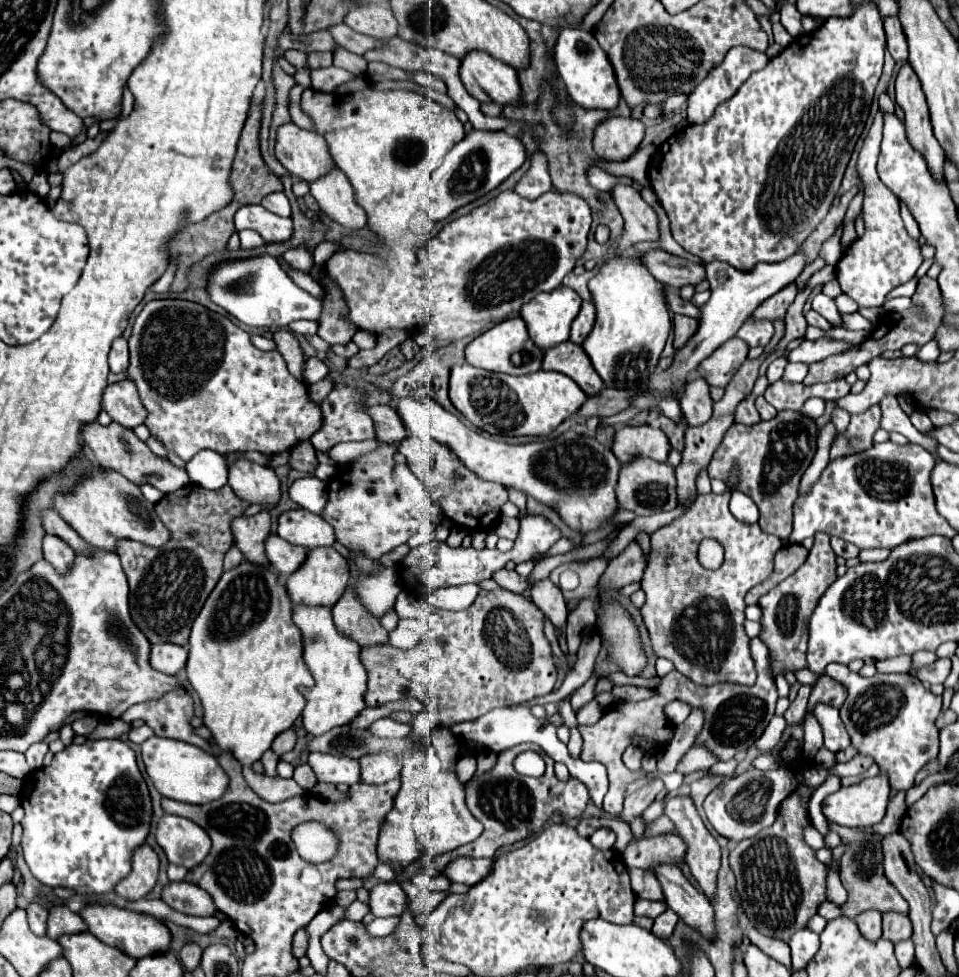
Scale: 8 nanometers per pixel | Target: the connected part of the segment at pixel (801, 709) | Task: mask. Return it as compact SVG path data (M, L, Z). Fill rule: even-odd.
M803 685L797 693L797 697L791 701L789 709L785 711L785 719L787 719L787 725L801 725L805 713L807 713L807 701L809 701L809 693L811 693L811 687L809 685Z

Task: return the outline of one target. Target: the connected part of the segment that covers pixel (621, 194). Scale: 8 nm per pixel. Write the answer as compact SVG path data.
M619 183L609 193L625 219L625 231L615 247L616 255L630 256L637 241L657 241L659 239L657 215L643 201L639 191L635 191L631 185Z

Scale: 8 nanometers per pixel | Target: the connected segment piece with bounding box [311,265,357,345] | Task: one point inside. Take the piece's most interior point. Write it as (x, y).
(333, 326)

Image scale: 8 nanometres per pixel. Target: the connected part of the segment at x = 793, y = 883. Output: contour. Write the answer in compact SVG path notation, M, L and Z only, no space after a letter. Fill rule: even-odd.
M789 795L783 801L781 817L767 831L751 839L739 841L729 855L731 869L737 877L737 893L749 921L757 931L789 941L789 937L803 929L807 919L817 913L817 905L825 901L825 865L815 859L813 849L805 843L801 827L811 823L801 805L799 795Z

